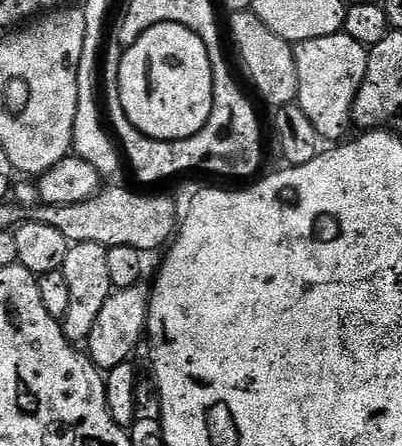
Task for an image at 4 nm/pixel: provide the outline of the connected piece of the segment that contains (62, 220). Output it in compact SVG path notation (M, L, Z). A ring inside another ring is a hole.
M108 186L79 204L38 205L38 210L31 214L32 221L49 224L56 231L63 232L70 244L78 242L99 244L106 248L118 246L156 252L174 237L179 225L179 206L177 210L176 204L167 195L153 194L157 192L136 194L135 191L124 190L121 186Z

